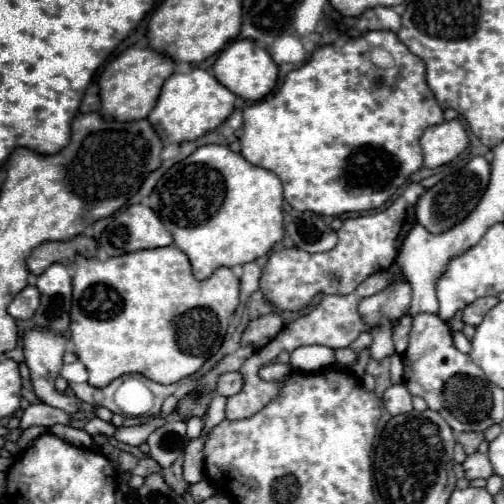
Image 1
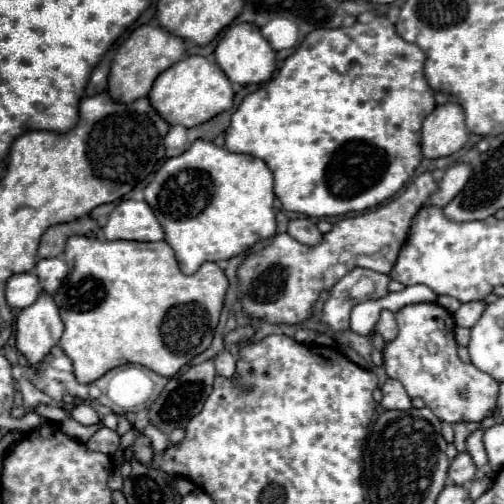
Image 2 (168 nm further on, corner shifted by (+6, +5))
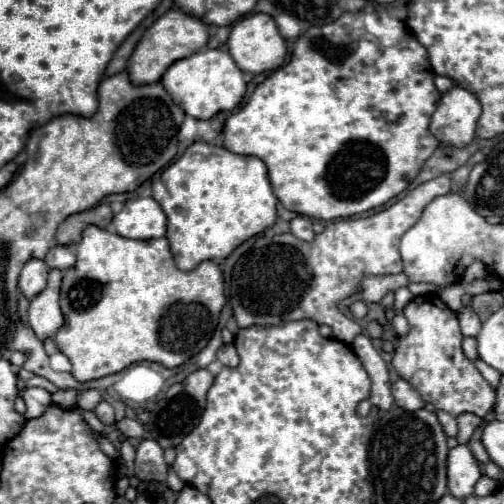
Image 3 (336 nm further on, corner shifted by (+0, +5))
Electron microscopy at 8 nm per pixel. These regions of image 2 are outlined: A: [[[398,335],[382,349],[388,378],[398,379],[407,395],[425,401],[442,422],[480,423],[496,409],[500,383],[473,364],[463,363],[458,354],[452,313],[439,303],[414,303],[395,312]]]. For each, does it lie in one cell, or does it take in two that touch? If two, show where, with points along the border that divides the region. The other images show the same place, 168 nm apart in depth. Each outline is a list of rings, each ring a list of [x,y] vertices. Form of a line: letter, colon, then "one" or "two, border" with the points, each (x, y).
A: one

